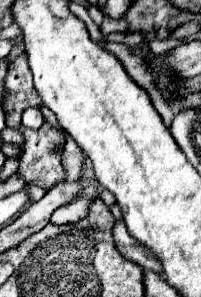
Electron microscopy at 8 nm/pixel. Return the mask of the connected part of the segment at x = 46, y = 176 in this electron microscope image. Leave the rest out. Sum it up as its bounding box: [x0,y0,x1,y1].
[19,122,65,188]

